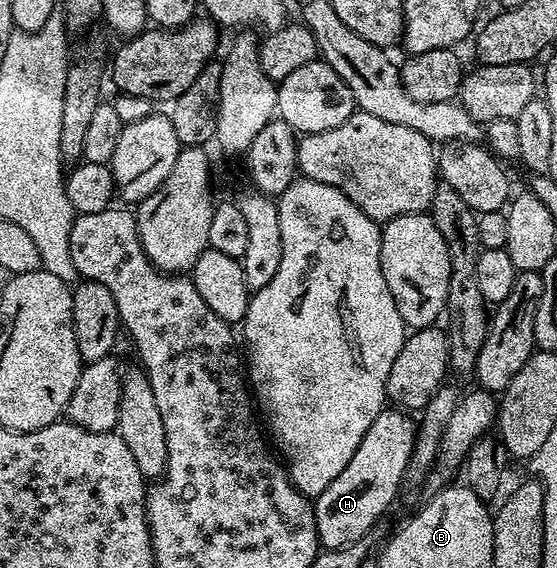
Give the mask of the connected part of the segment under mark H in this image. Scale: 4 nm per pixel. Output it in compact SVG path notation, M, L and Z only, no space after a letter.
M385 407L384 411L374 418L374 426L366 430L362 442L358 442L358 450L354 450L354 458L346 462L342 474L322 490L320 496L315 497L316 525L318 526L318 538L325 549L350 546L354 542L365 539L368 531L376 524L376 519L391 506L396 500L396 491L401 491L404 482L404 471L410 462L410 454L414 450L417 425L411 420L411 415L397 410L395 407Z

